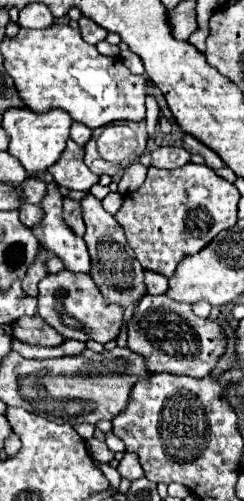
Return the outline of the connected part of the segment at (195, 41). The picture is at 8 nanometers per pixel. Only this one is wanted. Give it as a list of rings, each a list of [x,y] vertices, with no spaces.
[[[196,30],[189,38],[189,42],[194,45],[200,52],[205,53],[206,50],[206,36],[208,30]]]

